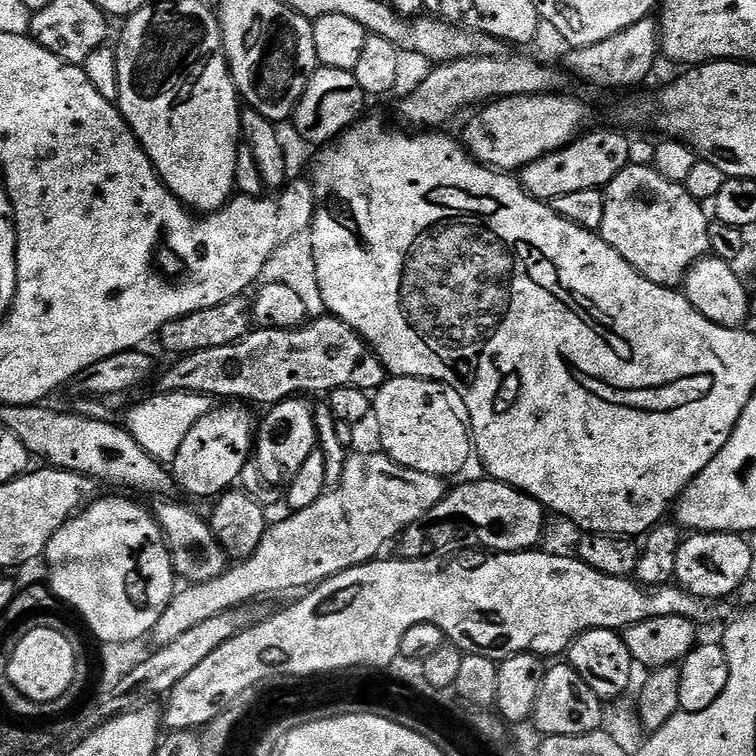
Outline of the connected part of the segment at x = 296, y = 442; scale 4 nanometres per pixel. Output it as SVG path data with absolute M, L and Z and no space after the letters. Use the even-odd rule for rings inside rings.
M293 398L291 400L281 400L279 404L271 405L264 416L264 421L259 421L258 431L255 433L254 440L254 464L260 470L260 477L263 478L265 485L287 486L294 482L294 474L302 470L302 462L310 458L310 454L317 451L316 442L316 423L314 422L313 405L308 405L304 398Z

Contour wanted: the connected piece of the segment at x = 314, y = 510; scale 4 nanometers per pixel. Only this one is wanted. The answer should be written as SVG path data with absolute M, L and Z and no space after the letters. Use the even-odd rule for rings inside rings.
M368 452L349 455L346 466L342 470L339 484L314 502L314 506L306 506L306 510L292 512L285 520L269 523L266 534L262 534L262 542L258 542L258 550L250 557L241 559L237 566L229 567L218 578L212 578L205 584L188 584L181 587L173 595L172 601L162 610L162 618L152 627L150 640L156 648L170 646L181 634L193 626L206 622L206 618L214 618L214 614L222 614L231 608L243 608L251 605L251 600L259 596L272 596L275 592L292 592L295 588L308 590L328 580L340 572L350 570L359 564L366 564L381 555L384 544L397 539L411 524L430 514L438 502L446 495L445 481L438 476L422 474L418 470L404 468L383 454L371 456Z

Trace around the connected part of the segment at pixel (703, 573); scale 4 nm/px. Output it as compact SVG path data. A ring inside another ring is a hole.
M697 532L689 535L678 550L675 583L699 600L715 602L734 595L752 572L752 548L744 540L747 539L735 532Z

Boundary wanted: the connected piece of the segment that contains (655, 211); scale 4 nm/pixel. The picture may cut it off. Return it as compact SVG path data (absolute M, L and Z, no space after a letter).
M629 163L603 189L605 210L598 234L634 266L638 275L663 288L679 289L688 271L709 255L710 216L683 184L662 178L647 163L636 163Z

